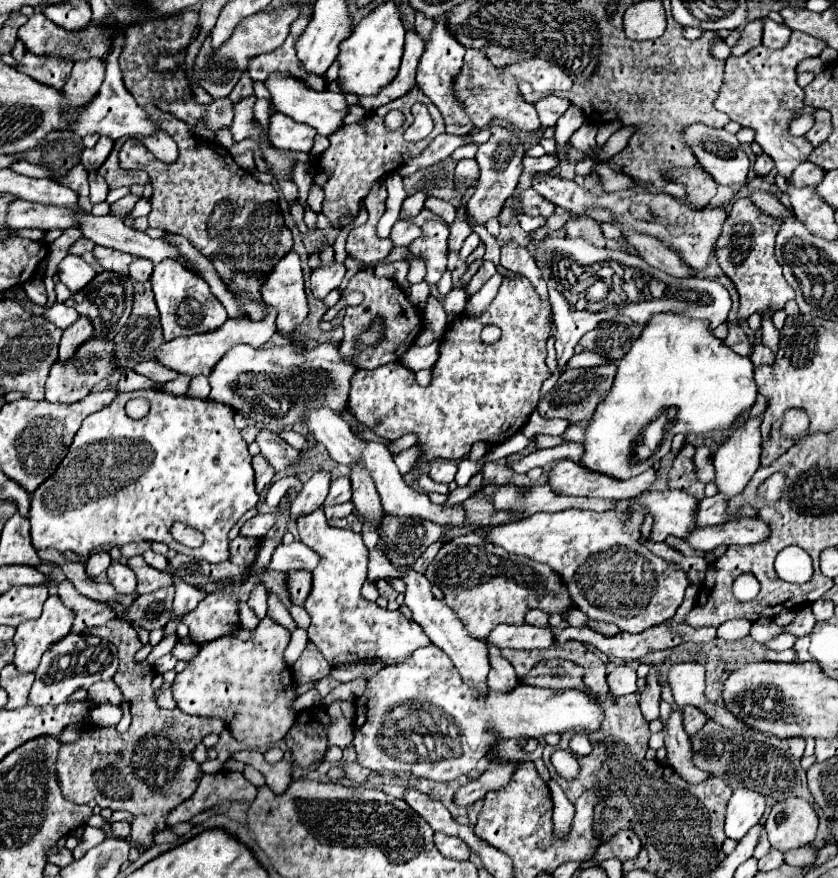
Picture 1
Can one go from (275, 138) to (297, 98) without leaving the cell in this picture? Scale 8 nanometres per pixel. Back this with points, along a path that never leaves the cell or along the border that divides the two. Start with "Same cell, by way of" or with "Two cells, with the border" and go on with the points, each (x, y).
Two cells, with the border (277, 111), (289, 116), (296, 122), (301, 122), (314, 128), (317, 135)

